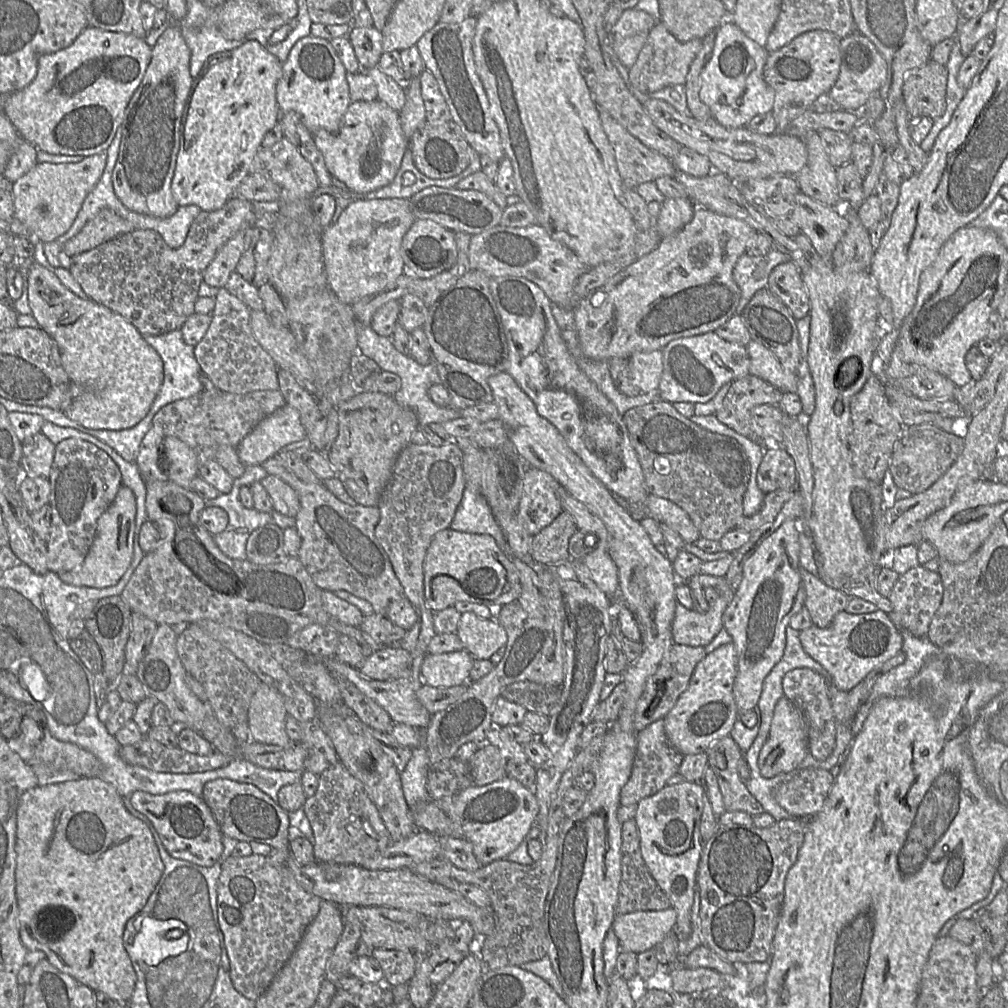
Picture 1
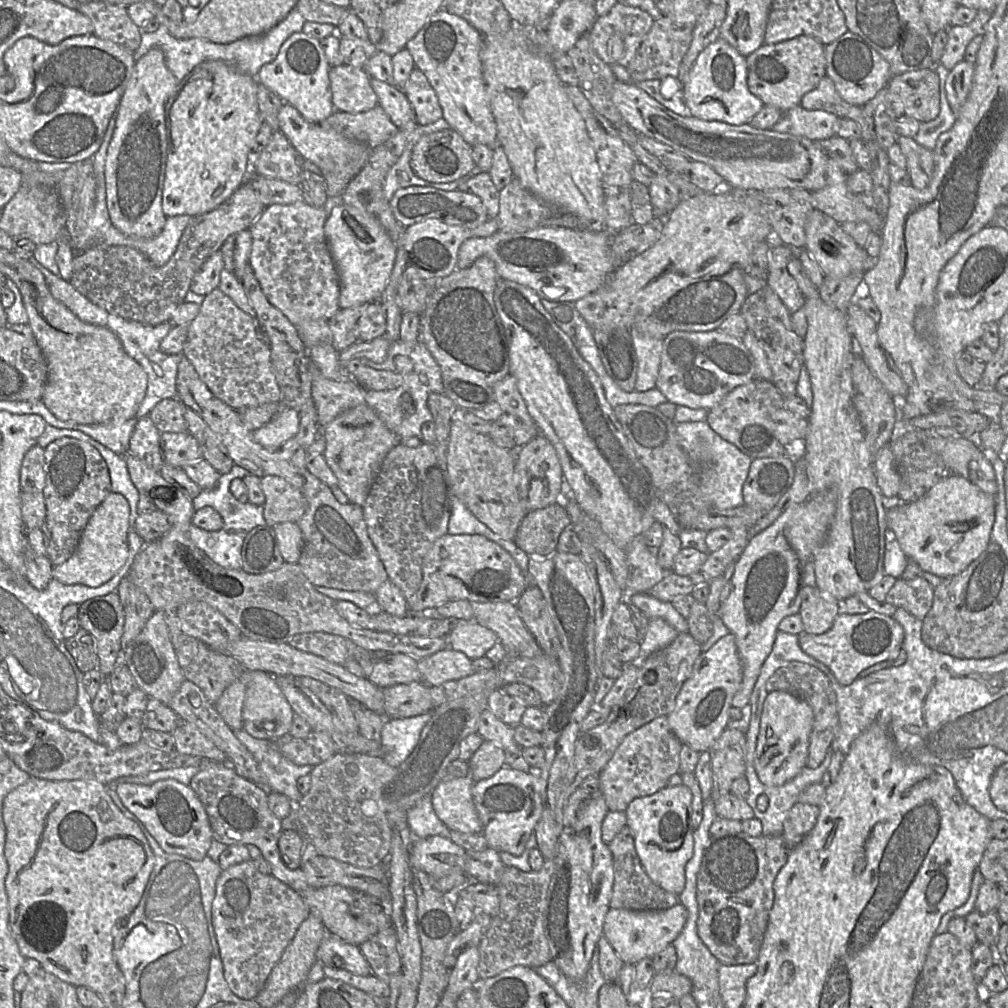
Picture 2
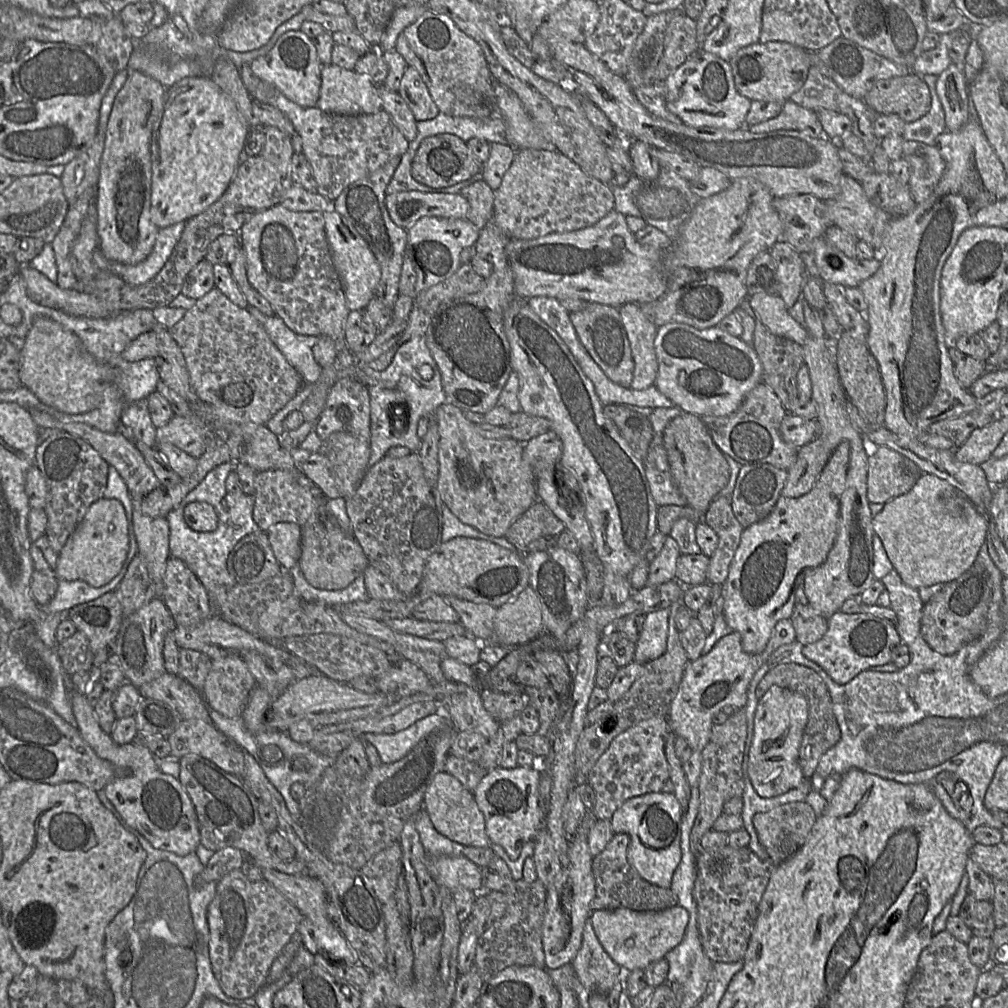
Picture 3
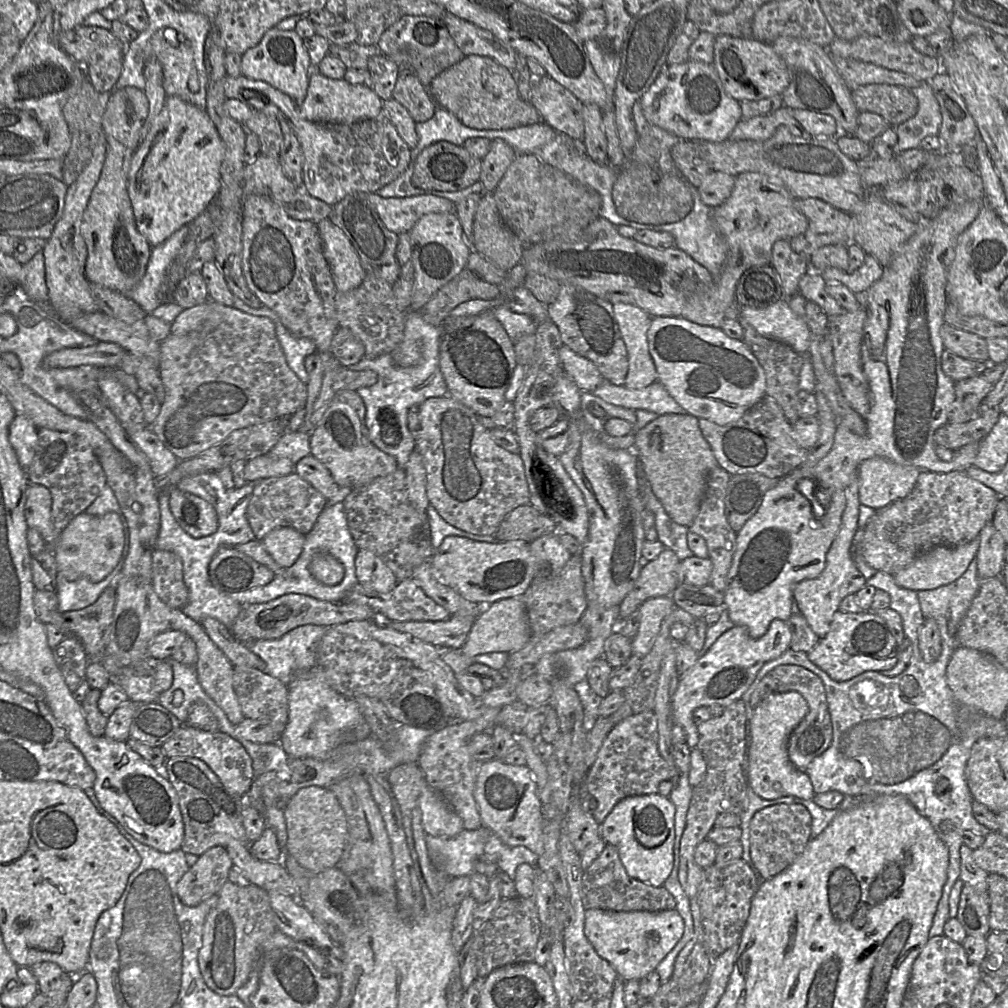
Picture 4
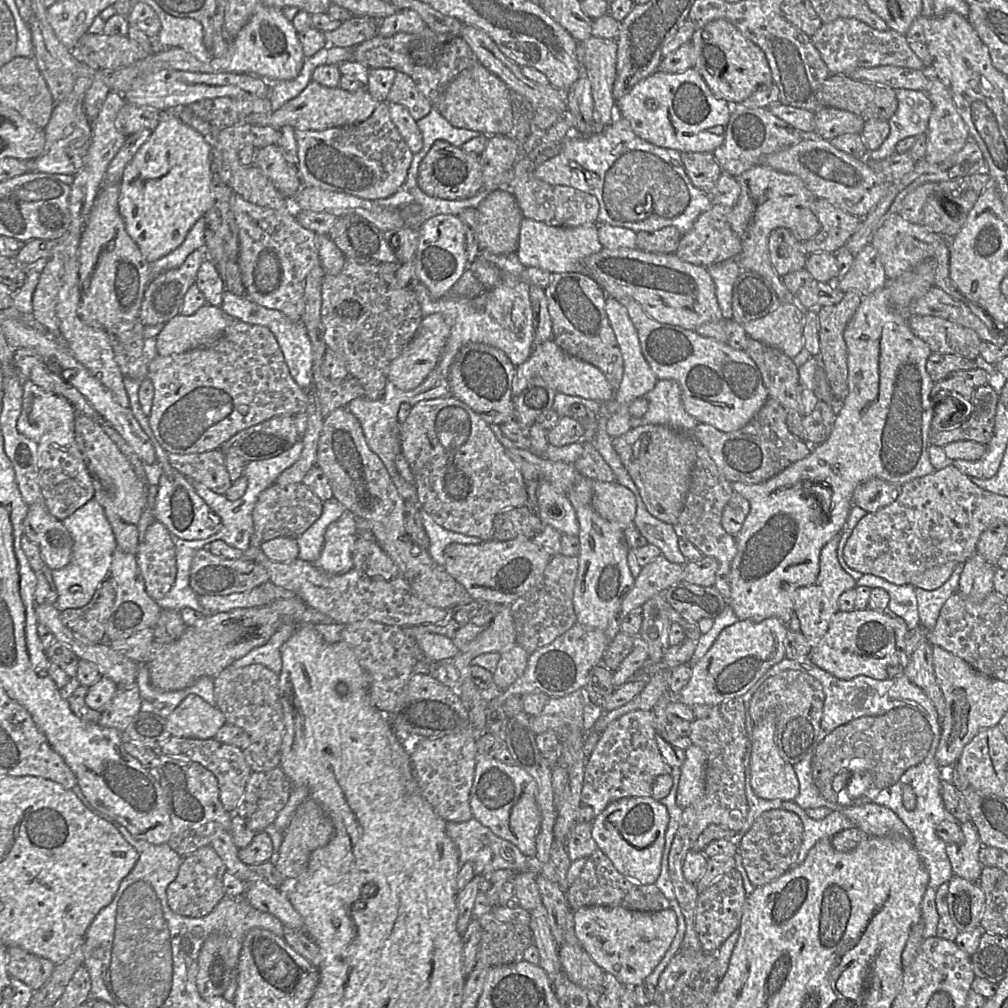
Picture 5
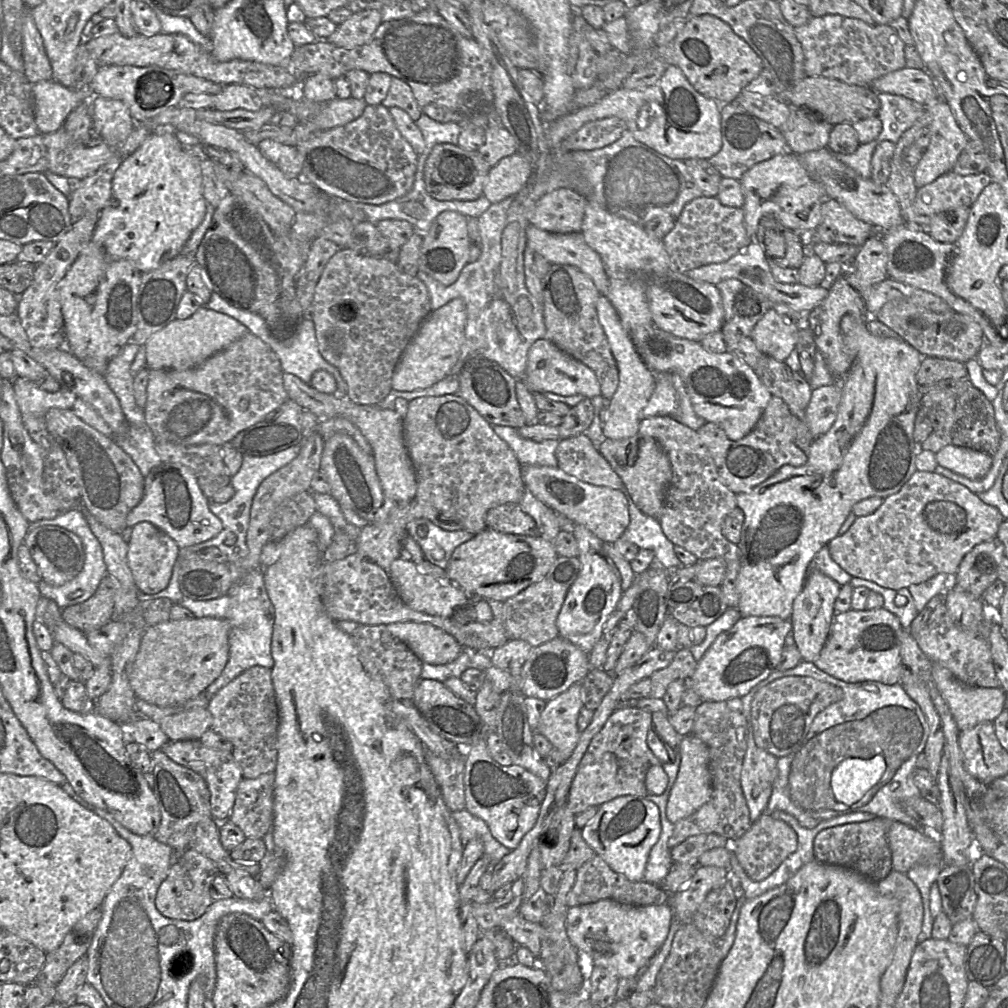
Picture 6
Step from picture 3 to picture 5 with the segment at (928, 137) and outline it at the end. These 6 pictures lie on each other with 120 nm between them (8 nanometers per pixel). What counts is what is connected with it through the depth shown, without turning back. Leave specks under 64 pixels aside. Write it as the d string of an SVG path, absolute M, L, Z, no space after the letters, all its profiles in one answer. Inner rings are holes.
M894 89L898 107L894 115L887 121L890 133L882 145L869 151L867 158L881 161L895 153L896 144L907 138L925 134L928 129L932 104L928 93L908 89Z

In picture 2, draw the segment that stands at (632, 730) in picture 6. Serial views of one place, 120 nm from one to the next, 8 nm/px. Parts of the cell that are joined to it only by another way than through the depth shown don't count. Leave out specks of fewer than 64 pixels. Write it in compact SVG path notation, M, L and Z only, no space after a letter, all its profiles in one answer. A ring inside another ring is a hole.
M666 716L657 717L628 734L597 775L599 790L608 810L625 811L634 799L650 796L667 787L669 778L680 772L682 745L670 728Z

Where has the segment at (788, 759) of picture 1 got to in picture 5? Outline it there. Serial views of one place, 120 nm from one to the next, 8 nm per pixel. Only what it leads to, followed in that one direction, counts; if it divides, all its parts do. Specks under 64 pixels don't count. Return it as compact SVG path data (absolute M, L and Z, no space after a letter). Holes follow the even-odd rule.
M775 713L753 726L752 753L750 759L751 786L754 793L767 800L794 801L799 794L799 781L793 765L787 763L780 755L775 741Z

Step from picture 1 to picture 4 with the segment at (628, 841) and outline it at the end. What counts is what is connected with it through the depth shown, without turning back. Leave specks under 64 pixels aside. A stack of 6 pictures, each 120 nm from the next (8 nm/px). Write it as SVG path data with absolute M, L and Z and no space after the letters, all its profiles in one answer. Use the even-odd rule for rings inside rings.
M606 844L600 855L584 870L582 903L585 910L596 908L614 912L659 912L676 908L675 898L663 886L654 887L630 877L617 848L611 844Z

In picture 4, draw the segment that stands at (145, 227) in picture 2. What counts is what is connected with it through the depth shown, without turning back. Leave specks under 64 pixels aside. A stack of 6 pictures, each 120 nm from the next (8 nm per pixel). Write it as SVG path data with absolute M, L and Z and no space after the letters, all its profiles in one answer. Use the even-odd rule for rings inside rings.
M128 86L112 91L102 118L107 143L106 157L100 178L84 212L81 233L87 247L84 274L89 283L96 283L126 294L143 277L152 246L136 227L128 195L128 174L132 157L141 143L140 130L149 112L143 90Z

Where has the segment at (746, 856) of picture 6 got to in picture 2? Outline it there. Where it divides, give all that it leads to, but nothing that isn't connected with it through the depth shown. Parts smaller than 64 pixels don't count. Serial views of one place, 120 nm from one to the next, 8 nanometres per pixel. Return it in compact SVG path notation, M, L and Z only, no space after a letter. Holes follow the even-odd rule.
M795 803L783 822L781 838L788 850L797 847L813 829L819 815L819 807L811 804Z

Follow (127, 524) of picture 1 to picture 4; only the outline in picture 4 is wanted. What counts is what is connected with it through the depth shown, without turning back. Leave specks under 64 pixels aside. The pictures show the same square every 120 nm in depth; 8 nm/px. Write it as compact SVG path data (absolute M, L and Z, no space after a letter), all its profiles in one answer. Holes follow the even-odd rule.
M85 511L75 516L60 533L54 546L51 546L57 572L69 581L87 578L99 582L117 566L125 544L124 528L119 514L108 512L104 515L90 515Z

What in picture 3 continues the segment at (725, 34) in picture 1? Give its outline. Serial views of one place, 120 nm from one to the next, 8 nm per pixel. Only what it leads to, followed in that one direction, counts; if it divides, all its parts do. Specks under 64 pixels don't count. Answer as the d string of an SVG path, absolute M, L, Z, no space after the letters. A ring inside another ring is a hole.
M700 49L668 76L663 84L666 88L666 108L677 115L682 123L694 128L708 126L730 131L746 127L745 119L751 100L737 91L728 61Z

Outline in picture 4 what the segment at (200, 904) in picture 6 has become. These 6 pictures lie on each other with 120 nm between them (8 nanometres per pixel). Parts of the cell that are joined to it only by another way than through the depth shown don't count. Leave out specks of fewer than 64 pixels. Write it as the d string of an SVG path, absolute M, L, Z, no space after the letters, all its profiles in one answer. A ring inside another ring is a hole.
M214 846L201 854L177 883L182 903L194 907L218 894L232 867L233 862L224 846Z

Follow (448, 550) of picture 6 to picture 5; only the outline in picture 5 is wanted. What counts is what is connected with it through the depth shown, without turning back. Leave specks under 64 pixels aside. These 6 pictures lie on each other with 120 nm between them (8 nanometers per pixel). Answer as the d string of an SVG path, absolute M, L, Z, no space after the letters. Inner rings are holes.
M422 508L419 509L419 515L429 539L428 552L435 564L439 567L444 568L445 566L444 550L449 544L479 544L484 541L479 537L461 534L443 528Z

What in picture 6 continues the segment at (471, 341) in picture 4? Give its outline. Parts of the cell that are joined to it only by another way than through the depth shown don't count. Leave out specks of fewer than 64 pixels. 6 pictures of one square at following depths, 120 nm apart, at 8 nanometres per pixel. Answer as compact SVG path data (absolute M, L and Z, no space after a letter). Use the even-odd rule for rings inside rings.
M483 357L468 360L459 374L458 395L472 406L491 426L519 429L527 425L515 393L516 379L497 363Z

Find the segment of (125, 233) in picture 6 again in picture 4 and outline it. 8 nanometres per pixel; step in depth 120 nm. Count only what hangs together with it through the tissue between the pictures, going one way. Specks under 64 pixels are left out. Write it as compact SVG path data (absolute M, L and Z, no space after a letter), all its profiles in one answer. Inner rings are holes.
M166 96L162 110L132 157L127 184L137 230L152 247L188 225L214 201L221 186L220 165L224 151L224 144L206 110L177 96Z

